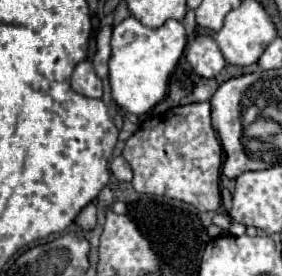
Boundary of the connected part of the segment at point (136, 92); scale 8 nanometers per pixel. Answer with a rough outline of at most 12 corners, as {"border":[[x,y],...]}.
{"border":[[179,20],[113,28],[113,100],[139,116],[159,104],[187,44]]}

